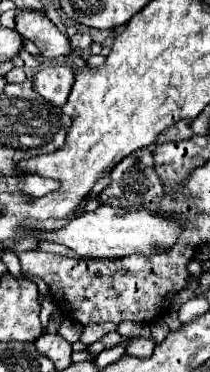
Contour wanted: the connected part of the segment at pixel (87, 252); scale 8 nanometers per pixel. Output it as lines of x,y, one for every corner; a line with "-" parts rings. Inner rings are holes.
102,205
98,211
82,213
80,217
72,219
60,229
52,231
40,231
38,237
44,241
54,241
60,245
66,245
80,257
126,257
132,253
160,253
162,249
168,249
178,239
180,225
168,219
162,219
156,213
150,213
148,209
120,209
120,207
108,207

